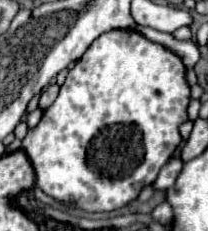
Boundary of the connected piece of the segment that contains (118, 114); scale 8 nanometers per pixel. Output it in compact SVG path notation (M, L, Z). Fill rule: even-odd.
M114 29L108 31L104 35L100 35L90 49L82 55L82 59L78 59L74 63L74 67L70 69L64 85L60 87L60 93L56 97L56 101L44 111L40 123L34 129L28 129L28 135L22 139L22 149L26 151L34 171L36 171L36 185L50 197L60 199L60 201L68 201L72 205L76 205L80 211L86 213L102 213L102 211L114 211L120 207L126 207L128 203L132 203L138 193L152 185L160 173L160 169L172 159L172 153L176 151L176 147L182 143L182 135L180 135L180 125L188 121L188 103L190 103L190 85L186 81L186 67L182 63L182 59L178 55L174 55L172 51L168 51L166 47L148 41L142 33L134 31L134 29Z

